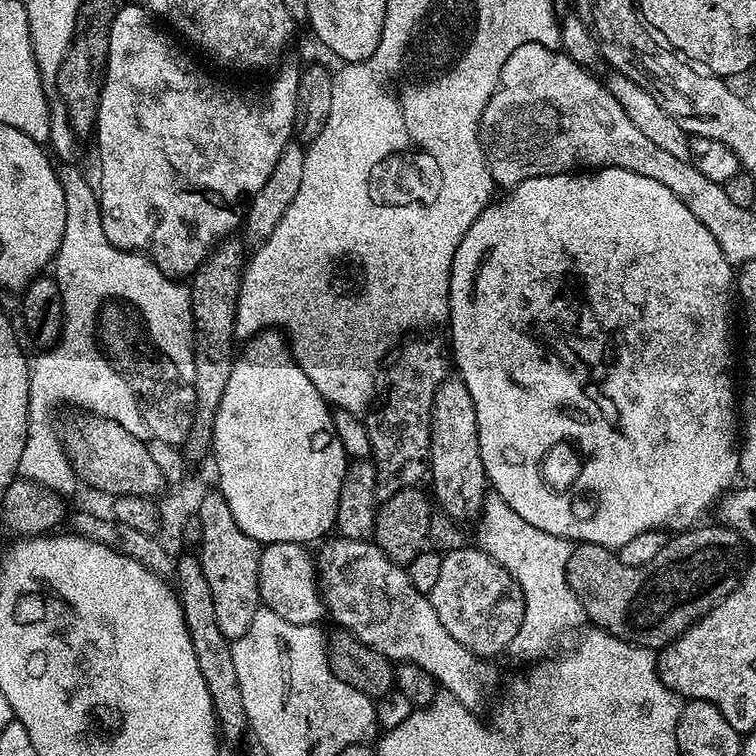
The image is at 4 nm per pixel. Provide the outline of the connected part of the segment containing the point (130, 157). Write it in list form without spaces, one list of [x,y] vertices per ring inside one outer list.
[[[134,2],[125,3],[124,7],[118,10],[118,14],[114,14],[114,22],[110,26],[108,61],[104,67],[104,84],[100,87],[100,101],[94,129],[96,152],[100,155],[100,184],[98,183],[100,217],[102,230],[114,247],[127,252],[143,252],[168,276],[188,278],[221,240],[231,237],[235,233],[232,231],[235,228],[237,231],[243,225],[246,219],[246,205],[258,194],[258,190],[262,190],[266,178],[270,178],[270,170],[274,170],[275,164],[278,163],[282,150],[293,139],[298,106],[298,78],[302,64],[299,64],[291,54],[285,55],[282,63],[275,69],[276,77],[273,78],[272,85],[265,90],[264,97],[261,100],[247,100],[246,97],[239,96],[234,89],[219,84],[210,73],[203,72],[159,26],[161,27],[151,12]]]

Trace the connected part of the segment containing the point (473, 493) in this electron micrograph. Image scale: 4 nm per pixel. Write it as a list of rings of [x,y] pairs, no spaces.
[[[456,374],[449,375],[447,380],[442,381],[441,384],[439,384],[439,386],[436,387],[436,393],[434,394],[434,402],[432,403],[431,426],[432,426],[432,447],[430,449],[430,480],[431,480],[431,476],[432,476],[432,488],[430,487],[431,495],[434,497],[435,503],[438,505],[438,508],[439,508],[438,503],[440,503],[441,510],[445,512],[445,514],[443,513],[443,515],[445,517],[447,517],[447,519],[449,521],[457,522],[456,520],[472,520],[472,519],[473,519],[472,521],[475,521],[477,519],[477,517],[479,517],[481,515],[481,513],[483,513],[483,510],[484,510],[484,497],[486,495],[486,477],[484,474],[484,467],[482,466],[482,454],[480,453],[480,447],[478,446],[478,424],[476,422],[476,415],[474,414],[474,404],[472,402],[472,399],[470,398],[470,392],[468,390],[466,390],[466,386],[464,385],[463,380],[460,379],[459,375],[456,375]]]

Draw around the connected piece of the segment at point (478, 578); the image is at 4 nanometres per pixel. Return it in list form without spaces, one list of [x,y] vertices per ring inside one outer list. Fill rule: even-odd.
[[[476,546],[472,548],[456,548],[442,557],[440,573],[434,588],[428,595],[442,626],[450,630],[450,638],[458,638],[466,650],[481,658],[496,658],[501,651],[508,649],[512,639],[518,634],[524,613],[524,599],[516,581],[496,560],[485,554],[483,549]]]

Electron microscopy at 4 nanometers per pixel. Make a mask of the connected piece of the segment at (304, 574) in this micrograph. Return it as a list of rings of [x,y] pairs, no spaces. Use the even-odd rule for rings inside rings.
[[[274,542],[263,545],[258,562],[258,590],[260,591],[261,605],[274,610],[274,614],[278,614],[278,618],[286,618],[286,622],[294,622],[295,624],[319,625],[320,619],[326,616],[326,609],[318,583],[314,556],[308,551],[309,549],[305,545],[294,542]]]

